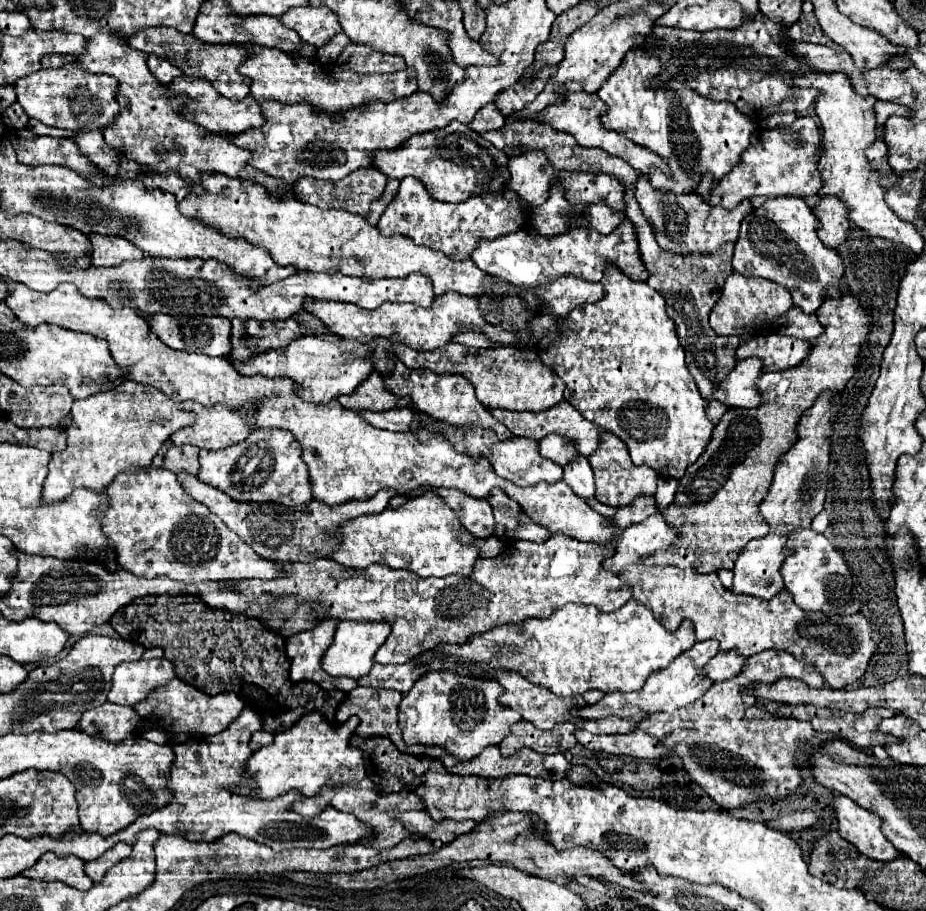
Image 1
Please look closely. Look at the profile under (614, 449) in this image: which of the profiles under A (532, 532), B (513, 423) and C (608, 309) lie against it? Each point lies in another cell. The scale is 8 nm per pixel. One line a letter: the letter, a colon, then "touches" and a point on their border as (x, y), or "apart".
A: apart
B: touches (597, 447)
C: touches (629, 453)

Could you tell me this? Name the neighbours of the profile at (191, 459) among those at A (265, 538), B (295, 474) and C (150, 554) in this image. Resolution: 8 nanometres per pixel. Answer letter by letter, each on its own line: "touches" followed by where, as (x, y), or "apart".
A: touches (187, 472)
B: touches (198, 462)
C: touches (169, 469)

